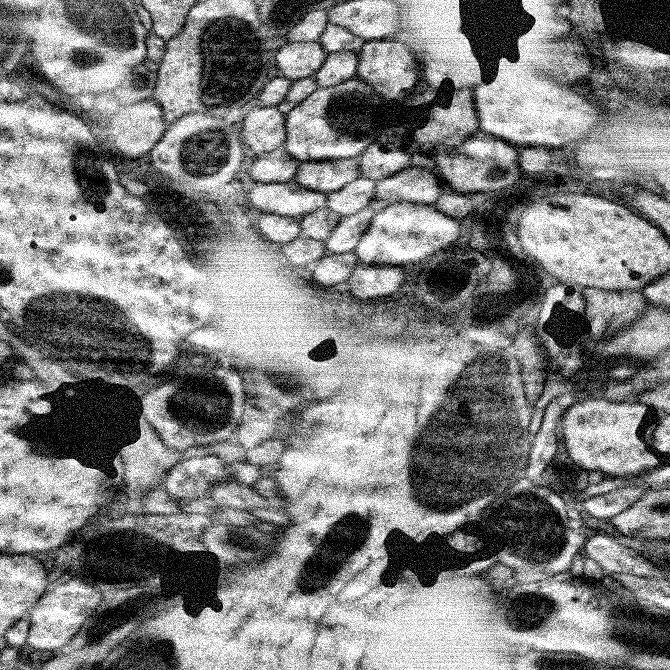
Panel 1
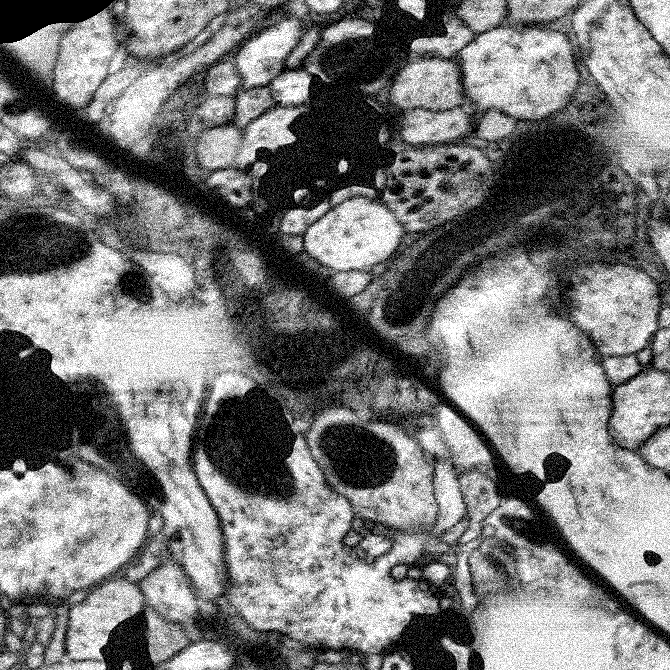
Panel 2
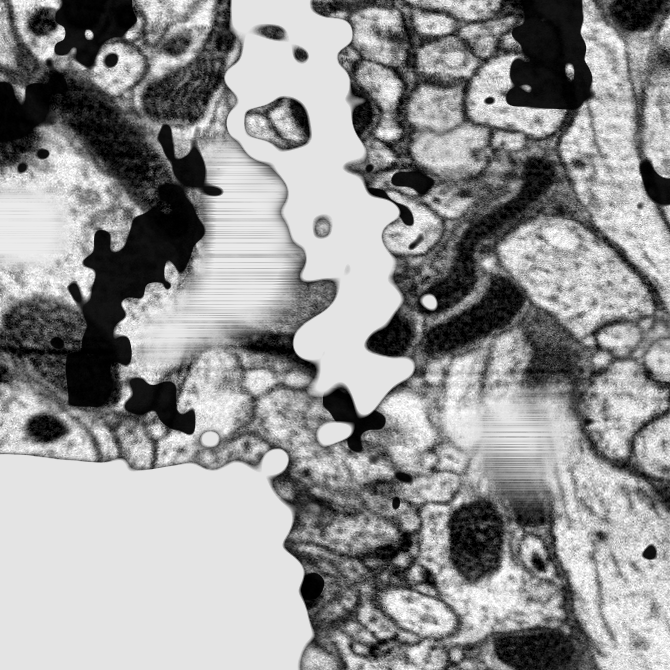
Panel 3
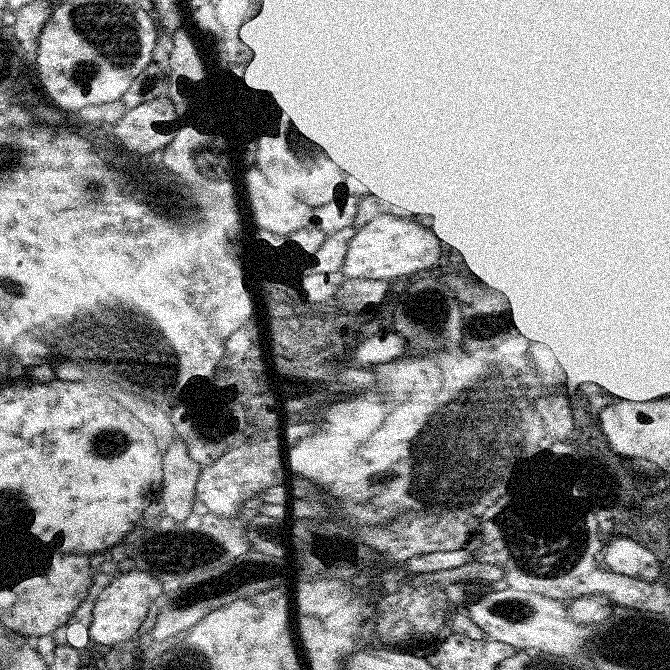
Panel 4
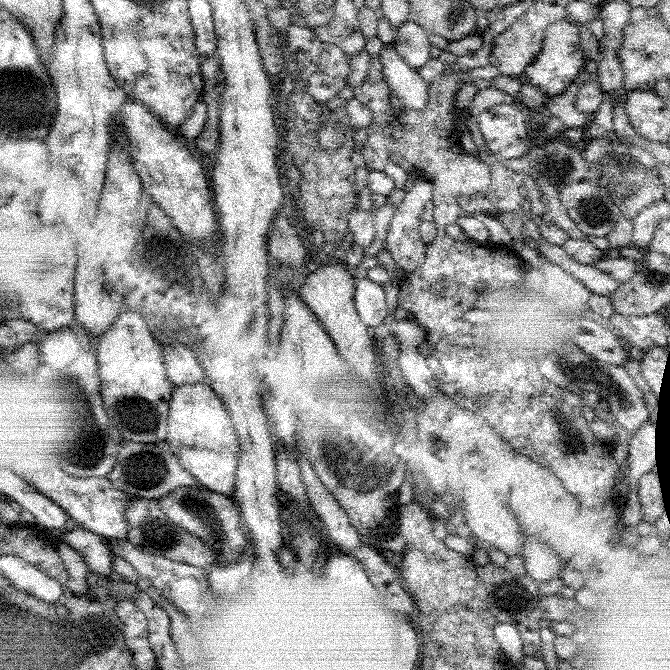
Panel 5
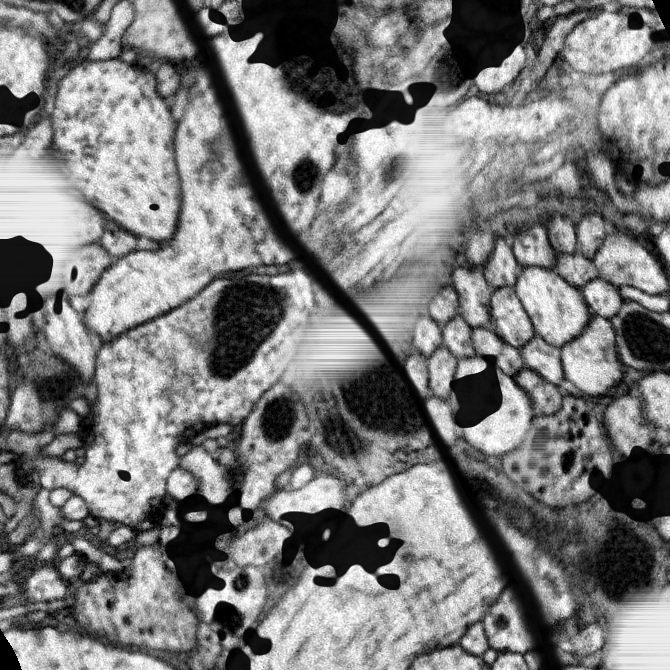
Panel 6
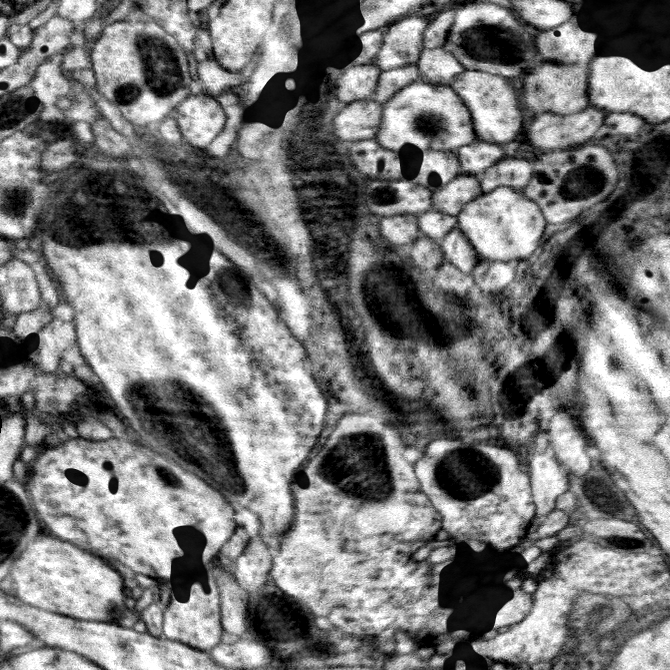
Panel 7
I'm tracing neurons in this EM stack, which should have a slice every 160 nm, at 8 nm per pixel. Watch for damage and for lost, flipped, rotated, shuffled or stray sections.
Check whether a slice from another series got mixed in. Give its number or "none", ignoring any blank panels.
5

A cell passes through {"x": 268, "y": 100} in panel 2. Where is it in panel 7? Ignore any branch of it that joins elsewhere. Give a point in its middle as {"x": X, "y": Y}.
{"x": 391, "y": 81}

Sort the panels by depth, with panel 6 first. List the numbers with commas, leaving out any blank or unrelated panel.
6, 2, 7, 3, 4, 1

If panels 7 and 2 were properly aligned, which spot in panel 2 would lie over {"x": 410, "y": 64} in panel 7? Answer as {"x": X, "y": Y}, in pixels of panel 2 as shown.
{"x": 258, "y": 94}

